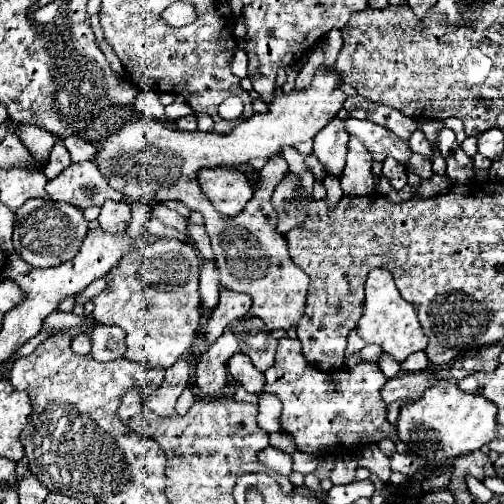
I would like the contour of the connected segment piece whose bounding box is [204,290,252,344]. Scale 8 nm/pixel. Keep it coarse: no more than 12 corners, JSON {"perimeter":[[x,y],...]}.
{"perimeter":[[220,290],[204,336],[214,344],[250,310],[250,296]]}

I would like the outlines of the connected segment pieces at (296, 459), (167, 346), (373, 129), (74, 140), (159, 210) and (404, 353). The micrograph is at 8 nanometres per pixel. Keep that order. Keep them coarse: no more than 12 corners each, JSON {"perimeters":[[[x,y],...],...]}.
{"perimeters":[[[295,451],[292,455],[293,471],[310,474],[319,458]],[[144,234],[92,298],[124,358],[170,368],[200,328],[200,258]],[[348,118],[348,134],[360,138],[378,162],[392,156],[406,164],[408,140],[370,120]],[[78,136],[64,138],[72,162],[94,160],[98,148]],[[158,204],[152,208],[158,220],[188,234],[188,218]],[[384,268],[368,274],[358,336],[396,362],[426,350],[414,306]]]}

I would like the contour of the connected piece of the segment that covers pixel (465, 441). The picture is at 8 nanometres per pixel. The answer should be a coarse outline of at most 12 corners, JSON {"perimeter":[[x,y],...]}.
{"perimeter":[[452,380],[400,408],[396,430],[434,462],[494,440],[498,408]]}

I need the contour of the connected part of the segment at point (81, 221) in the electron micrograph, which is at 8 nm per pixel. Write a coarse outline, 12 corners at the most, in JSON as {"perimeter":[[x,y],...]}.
{"perimeter":[[28,200],[12,240],[42,268],[74,258],[88,222],[80,208]]}

